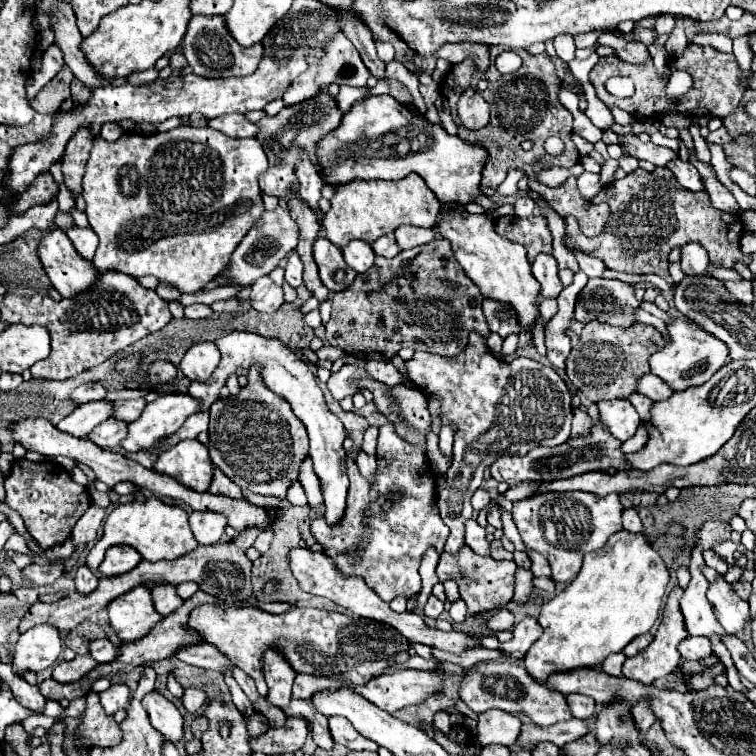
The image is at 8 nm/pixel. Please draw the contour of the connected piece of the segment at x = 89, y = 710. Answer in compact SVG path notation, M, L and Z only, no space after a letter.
M96 691L86 695L86 713L82 717L82 727L78 727L76 735L80 741L78 745L86 747L114 747L122 739L122 729L112 715L102 711L100 699Z

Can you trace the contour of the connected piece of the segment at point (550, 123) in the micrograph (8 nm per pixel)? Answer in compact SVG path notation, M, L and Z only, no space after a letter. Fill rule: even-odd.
M492 47L490 49L490 57L492 57L492 65L486 71L478 71L476 65L472 61L462 61L458 65L454 65L454 69L444 77L444 81L440 83L440 91L444 97L448 97L450 101L450 109L452 109L452 119L458 125L458 135L464 141L470 143L480 143L488 149L488 161L484 165L482 171L482 185L496 189L508 175L508 169L512 167L522 167L522 171L530 177L530 183L538 183L538 171L544 167L572 167L574 163L580 161L580 153L576 151L576 145L572 143L572 113L560 103L558 99L558 75L554 69L552 59L548 57L548 53L540 53L540 55L530 55L528 51L520 51L518 55L524 59L524 65L512 73L512 75L500 75L498 69L494 69L494 57L504 51L504 47ZM486 77L490 81L488 87L488 95L486 101L490 105L490 123L482 129L466 129L458 115L456 115L456 103L462 97L466 87L476 87L478 81ZM548 137L560 137L564 141L564 151L560 155L550 155L544 149L544 141ZM532 139L534 141L534 149L532 151L524 151L520 147L522 141ZM536 159L540 159L540 163L536 163Z

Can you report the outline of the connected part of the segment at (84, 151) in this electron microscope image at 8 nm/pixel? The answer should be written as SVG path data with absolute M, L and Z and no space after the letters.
M84 127L82 131L76 131L74 139L70 139L70 143L66 145L62 173L64 173L64 183L68 185L68 189L74 191L74 195L82 191L84 165L88 161L94 139L96 139L96 135L90 135L90 127Z

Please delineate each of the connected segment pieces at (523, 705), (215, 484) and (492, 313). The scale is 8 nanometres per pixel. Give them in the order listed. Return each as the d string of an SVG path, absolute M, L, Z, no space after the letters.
M482 663L476 669L464 671L464 681L458 685L458 695L462 701L478 713L484 713L488 709L502 709L512 715L528 715L536 725L554 725L560 721L570 721L570 707L566 703L566 697L554 689L548 689L546 685L534 681L534 677L528 675L524 667L510 665L510 663Z
M214 467L214 479L212 479L212 485L208 491L228 495L228 497L236 497L236 499L244 497L242 489L238 485L234 485L234 481L230 481L226 475L222 475L222 471L218 471L218 467Z
M484 299L482 309L484 309L484 317L488 321L490 331L496 331L500 337L522 331L518 325L518 319L514 315L514 309L510 305L494 301L494 299Z

